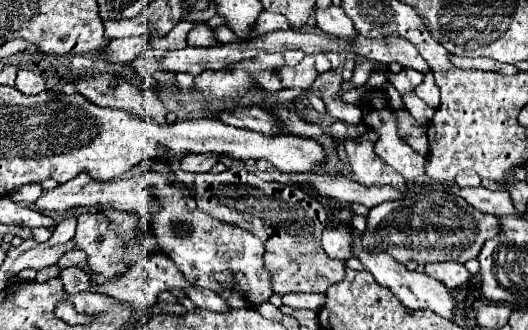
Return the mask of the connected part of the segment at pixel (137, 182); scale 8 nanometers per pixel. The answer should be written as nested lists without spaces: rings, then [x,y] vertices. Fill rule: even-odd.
[[[147,171],[131,179],[103,183],[89,179],[87,173],[81,173],[55,189],[43,189],[41,197],[33,203],[33,207],[39,211],[65,211],[79,205],[97,205],[101,209],[113,207],[119,211],[139,213],[141,227],[155,233],[159,249],[169,255],[171,261],[175,261],[187,281],[227,297],[233,309],[255,309],[273,293],[269,273],[263,269],[263,243],[257,237],[251,237],[251,233],[235,225],[223,225],[221,221],[215,221],[199,211],[191,191],[183,187],[181,181],[169,181],[155,171]],[[149,189],[153,189],[153,197]]]

